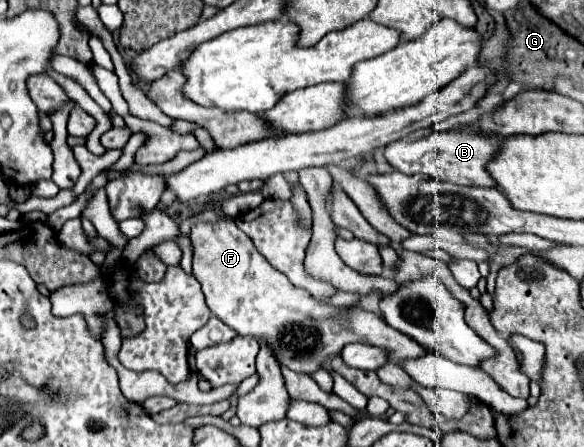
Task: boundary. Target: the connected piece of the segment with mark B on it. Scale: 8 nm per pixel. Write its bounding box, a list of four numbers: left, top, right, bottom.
[383,129,497,187]

